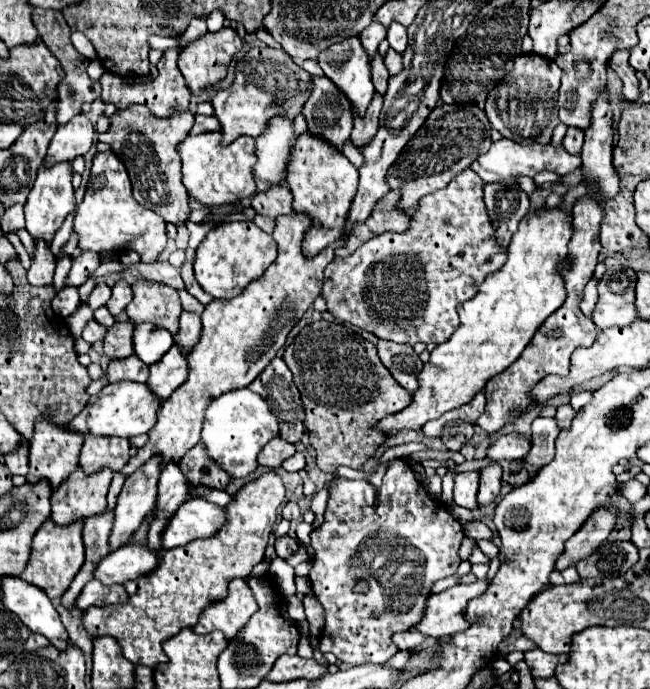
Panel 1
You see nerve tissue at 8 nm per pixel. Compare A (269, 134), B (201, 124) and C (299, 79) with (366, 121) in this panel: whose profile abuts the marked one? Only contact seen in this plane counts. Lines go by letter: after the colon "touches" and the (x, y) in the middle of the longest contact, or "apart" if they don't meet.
A: apart
B: apart
C: apart

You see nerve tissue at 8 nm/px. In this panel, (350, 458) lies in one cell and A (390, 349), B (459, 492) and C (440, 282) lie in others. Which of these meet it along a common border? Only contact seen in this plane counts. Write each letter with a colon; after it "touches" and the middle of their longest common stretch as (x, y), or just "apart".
A: touches (388, 370)
B: apart
C: touches (345, 323)

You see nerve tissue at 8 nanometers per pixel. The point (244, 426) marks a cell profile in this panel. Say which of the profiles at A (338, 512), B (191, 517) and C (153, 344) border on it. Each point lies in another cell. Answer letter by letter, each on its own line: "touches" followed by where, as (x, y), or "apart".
A: apart
B: apart
C: apart

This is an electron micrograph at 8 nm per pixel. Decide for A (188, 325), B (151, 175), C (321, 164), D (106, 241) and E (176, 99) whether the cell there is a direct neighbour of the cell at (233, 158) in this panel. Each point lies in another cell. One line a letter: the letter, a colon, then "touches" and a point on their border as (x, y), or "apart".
A: apart
B: touches (181, 168)
C: apart
D: apart
E: apart

